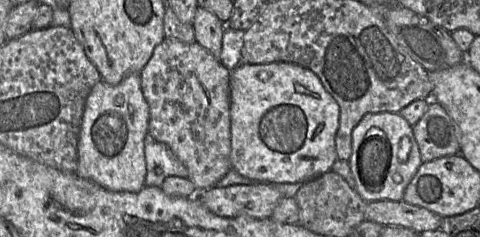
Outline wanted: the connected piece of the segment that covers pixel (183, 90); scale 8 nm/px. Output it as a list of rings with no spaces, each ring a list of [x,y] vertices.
[[[165,38],[140,72],[141,89],[149,106],[148,133],[165,144],[188,170],[198,192],[215,187],[231,170],[230,73],[220,61],[197,42],[183,43]]]

